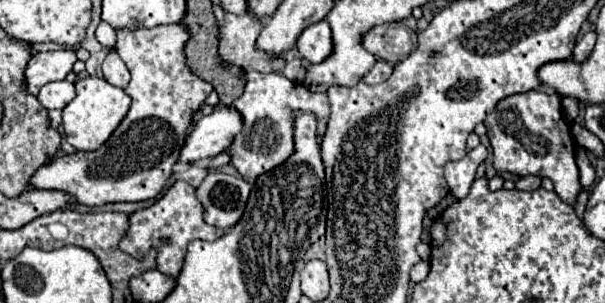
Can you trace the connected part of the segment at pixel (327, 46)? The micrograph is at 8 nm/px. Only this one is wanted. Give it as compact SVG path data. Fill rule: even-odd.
M321 20L305 28L297 38L297 50L311 64L319 64L327 60L333 54L333 36L329 24Z

